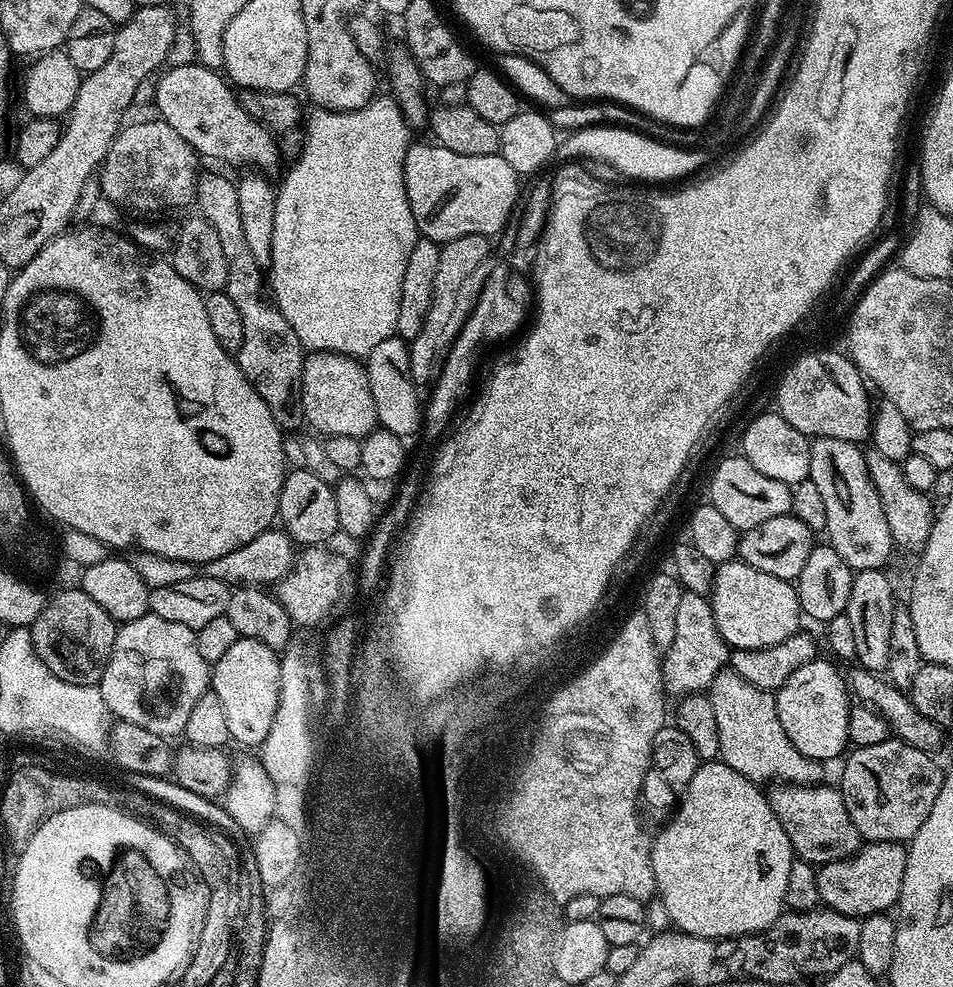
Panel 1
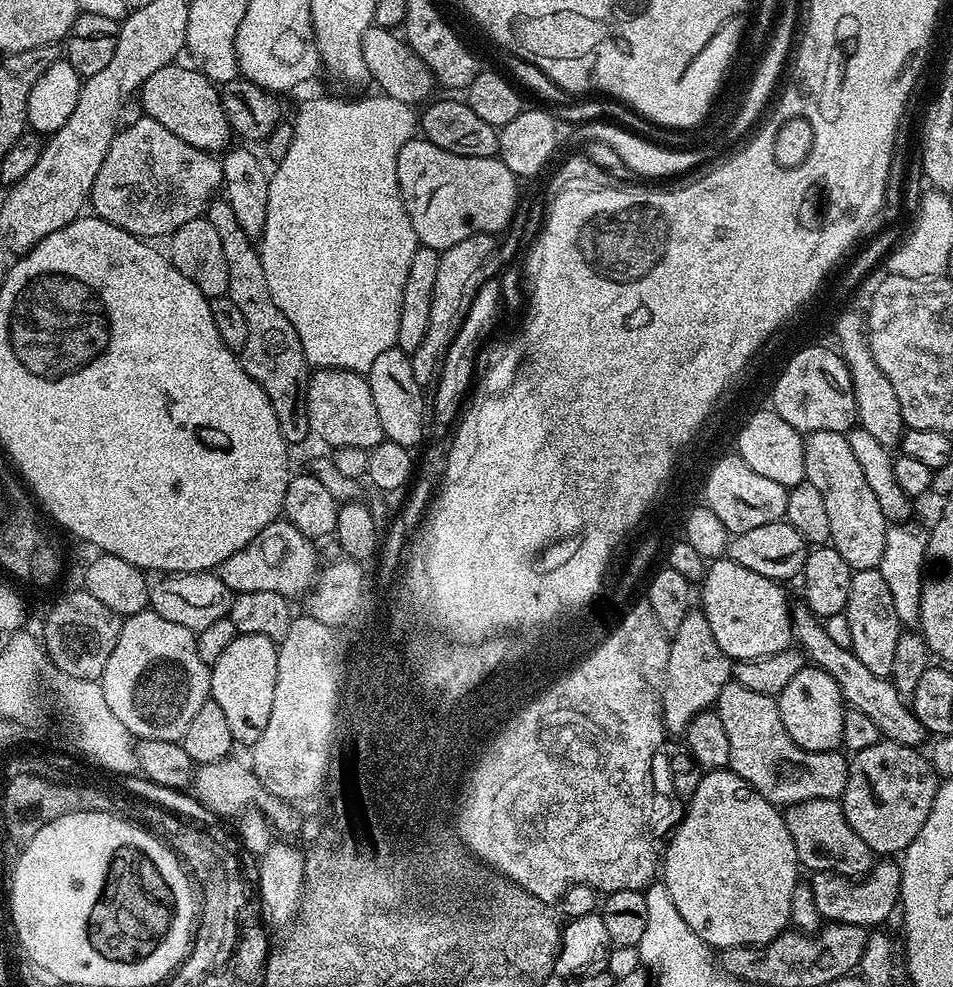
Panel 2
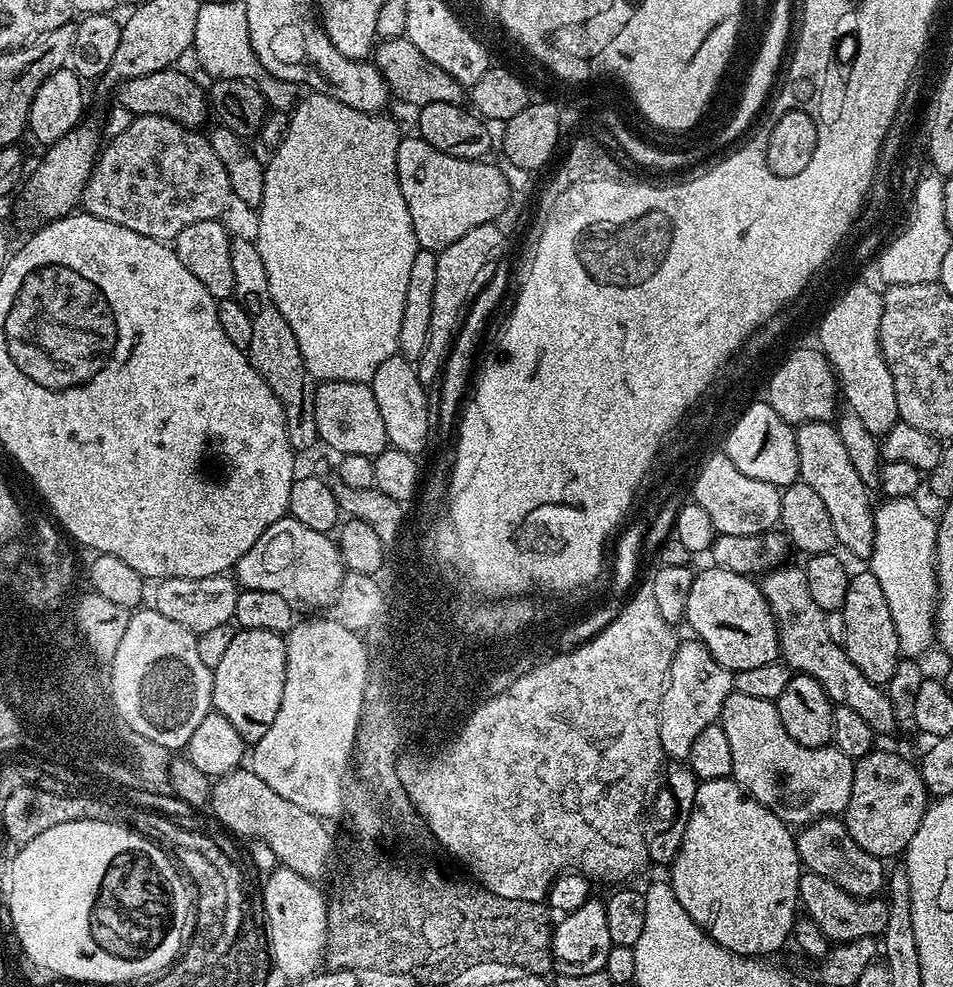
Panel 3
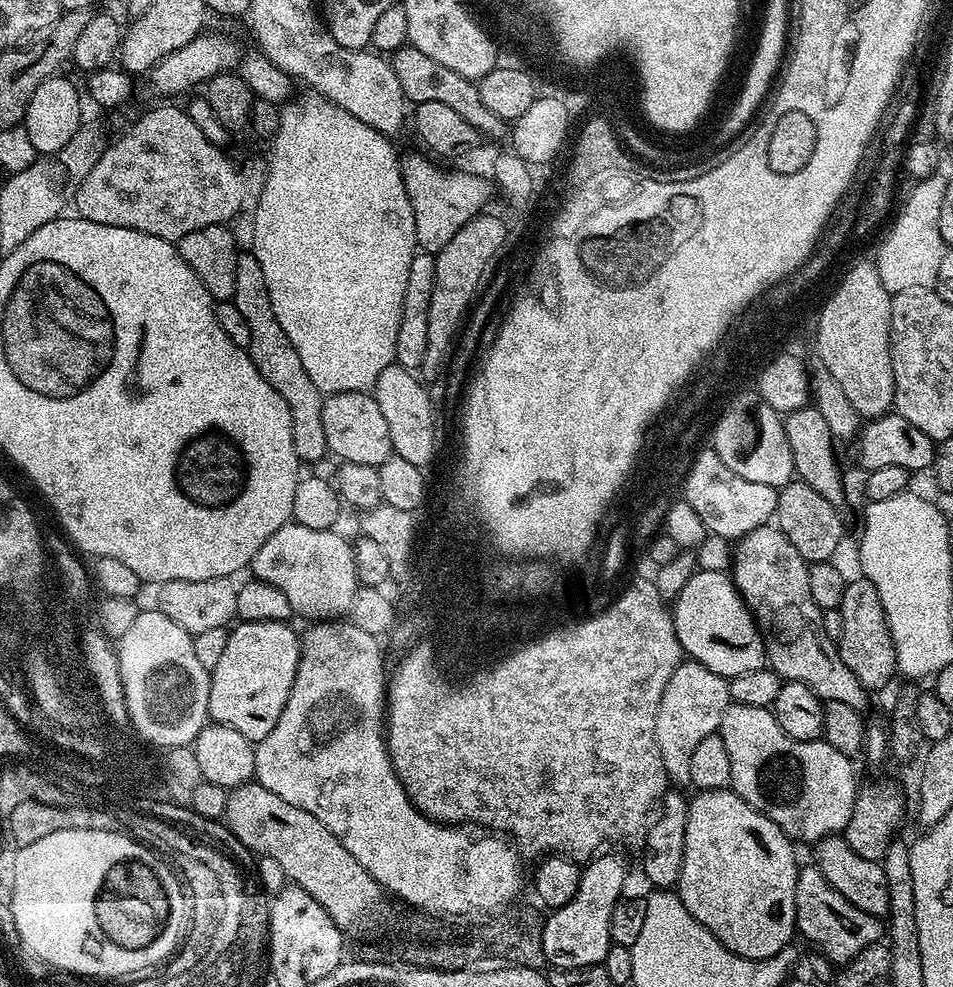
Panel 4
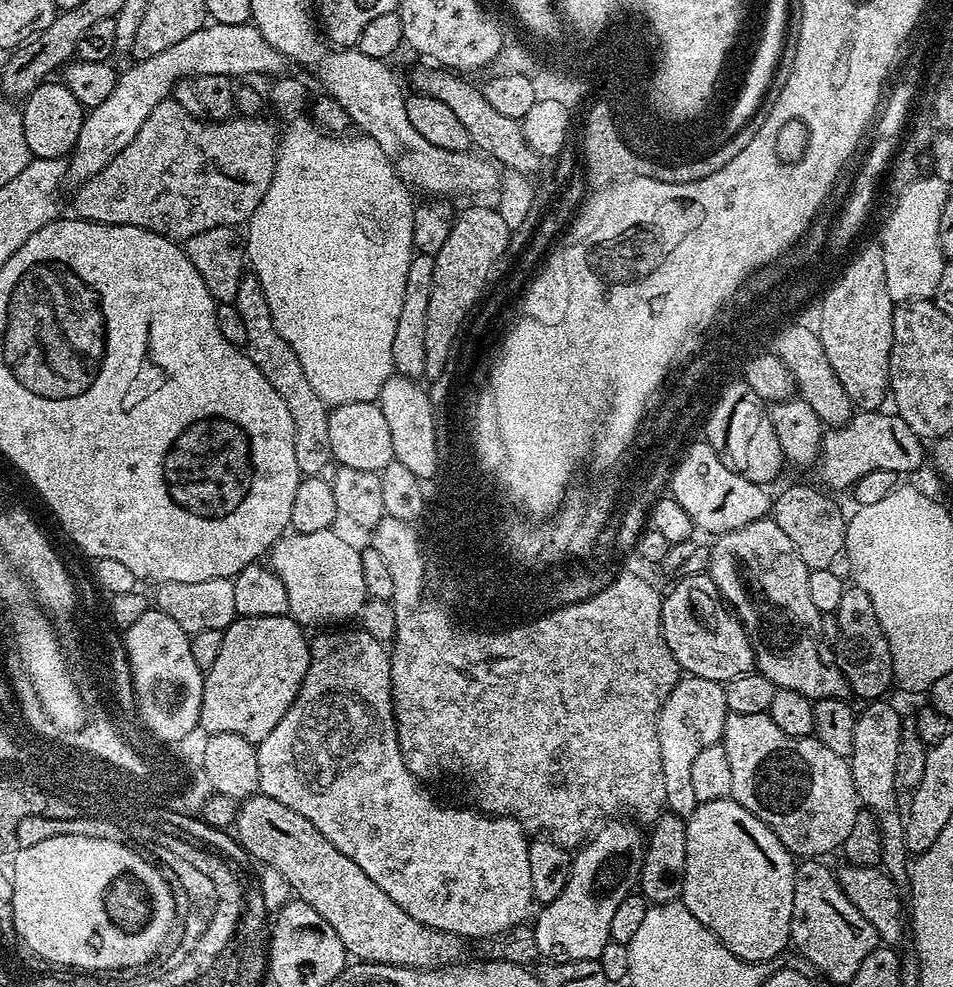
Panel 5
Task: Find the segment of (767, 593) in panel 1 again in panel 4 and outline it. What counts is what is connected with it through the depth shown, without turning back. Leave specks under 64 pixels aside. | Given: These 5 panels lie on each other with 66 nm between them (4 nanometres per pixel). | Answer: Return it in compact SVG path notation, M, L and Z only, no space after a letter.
M727 571L695 572L682 586L670 611L681 653L687 659L697 660L706 670L725 678L765 667L764 637Z

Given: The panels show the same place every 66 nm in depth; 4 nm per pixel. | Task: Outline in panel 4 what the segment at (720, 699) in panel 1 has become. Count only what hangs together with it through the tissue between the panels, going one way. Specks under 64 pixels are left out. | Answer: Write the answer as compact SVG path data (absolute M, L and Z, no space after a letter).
M729 703L728 709L722 714L718 734L722 742L726 742L726 754L730 754L732 791L737 792L750 806L754 806L754 810L770 818L770 822L777 824L788 835L789 840L793 842L801 840L802 843L812 846L828 836L843 833L852 817L858 791L856 772L852 769L853 757L834 750L834 746L830 746L822 738L819 740L790 738L790 734L786 734L782 726L778 726L772 709L762 706Z

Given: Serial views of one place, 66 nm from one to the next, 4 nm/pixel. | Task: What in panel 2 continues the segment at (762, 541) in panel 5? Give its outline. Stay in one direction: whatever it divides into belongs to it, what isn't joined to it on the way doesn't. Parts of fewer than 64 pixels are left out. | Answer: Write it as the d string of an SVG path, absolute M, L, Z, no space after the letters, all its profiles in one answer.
M799 607L791 609L794 640L799 651L803 652L815 667L826 670L830 674L830 678L834 678L834 682L838 682L838 690L844 696L845 705L854 710L862 710L862 714L866 714L866 718L870 718L870 722L874 722L874 726L878 726L883 739L919 749L920 743L926 739L924 727L912 713L911 707L896 692L892 681L866 670L866 666L862 666L862 662L858 662L858 658L851 648L834 646L830 634L826 634L823 623L813 616L807 607Z

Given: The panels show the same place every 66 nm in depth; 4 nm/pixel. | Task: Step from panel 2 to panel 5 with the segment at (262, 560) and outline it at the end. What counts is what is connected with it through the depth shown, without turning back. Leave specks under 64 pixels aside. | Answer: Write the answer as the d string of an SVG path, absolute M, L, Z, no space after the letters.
M335 529L311 534L287 533L272 545L268 554L268 564L272 571L282 578L282 584L286 588L289 615L301 627L324 628L337 625L334 623L348 620L352 616L357 617L368 600L363 581L361 551L359 547L356 548L336 533Z

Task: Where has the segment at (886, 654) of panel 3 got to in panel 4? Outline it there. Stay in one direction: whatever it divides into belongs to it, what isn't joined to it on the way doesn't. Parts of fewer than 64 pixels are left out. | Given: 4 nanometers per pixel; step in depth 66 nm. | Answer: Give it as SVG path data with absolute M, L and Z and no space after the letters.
M863 578L849 579L844 585L839 609L842 614L842 638L838 641L838 647L842 662L850 666L850 674L858 678L862 687L868 689L869 693L876 694L879 688L884 688L892 679L897 679L898 673L894 638L890 638L890 626L882 610L882 598L878 598L874 582Z

